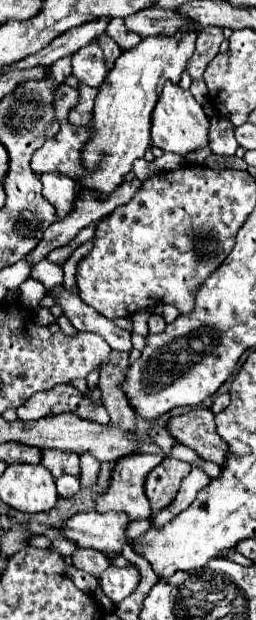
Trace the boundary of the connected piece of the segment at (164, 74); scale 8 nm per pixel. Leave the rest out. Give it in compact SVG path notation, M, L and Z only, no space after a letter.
M186 30L172 36L144 36L138 46L122 50L114 68L108 72L106 82L100 86L94 104L94 136L84 148L84 164L90 174L78 184L80 188L96 190L98 194L110 194L122 184L122 176L132 170L132 162L142 158L150 146L150 116L158 102L158 94L164 82L178 82L194 52L196 32Z

